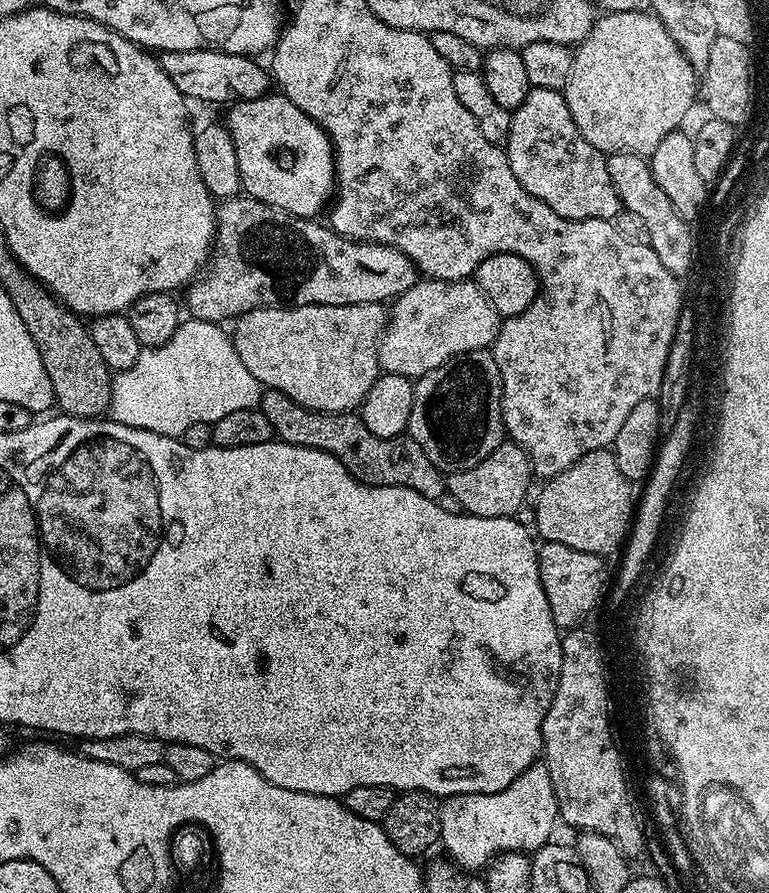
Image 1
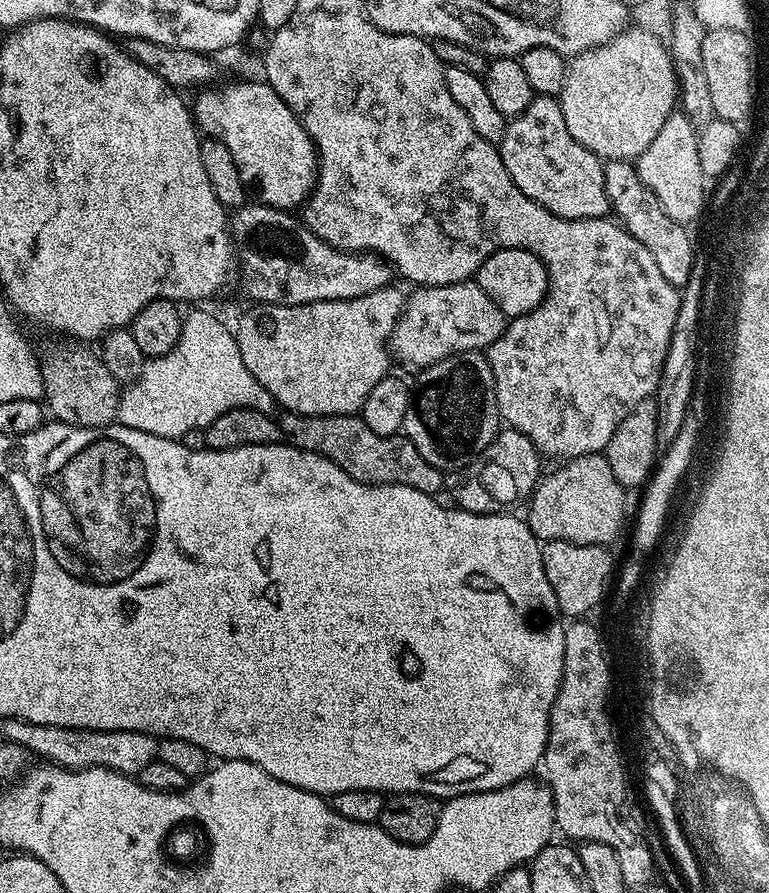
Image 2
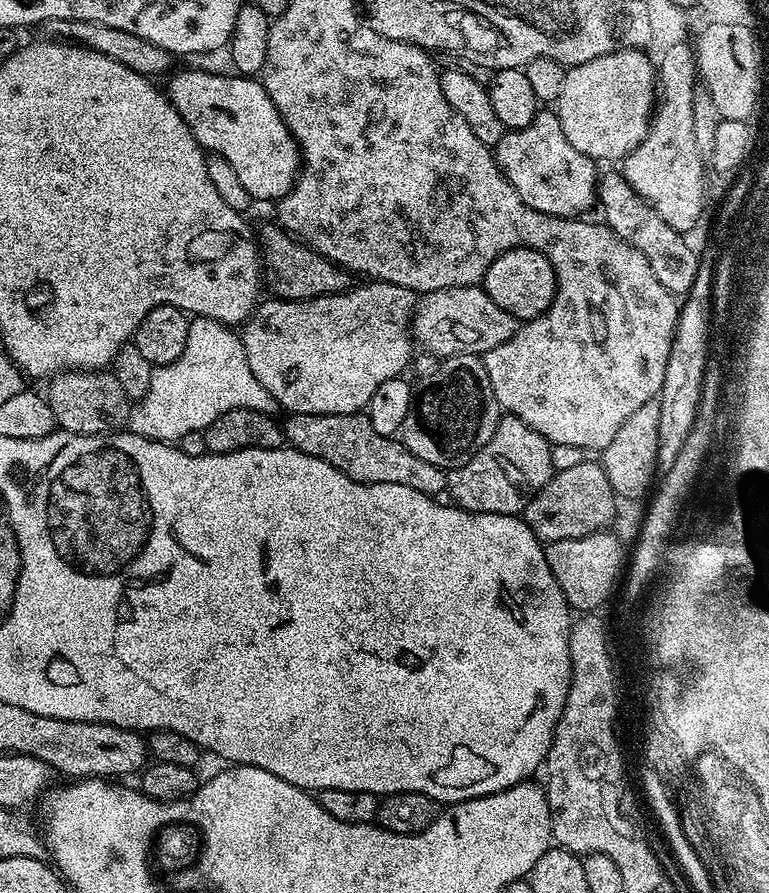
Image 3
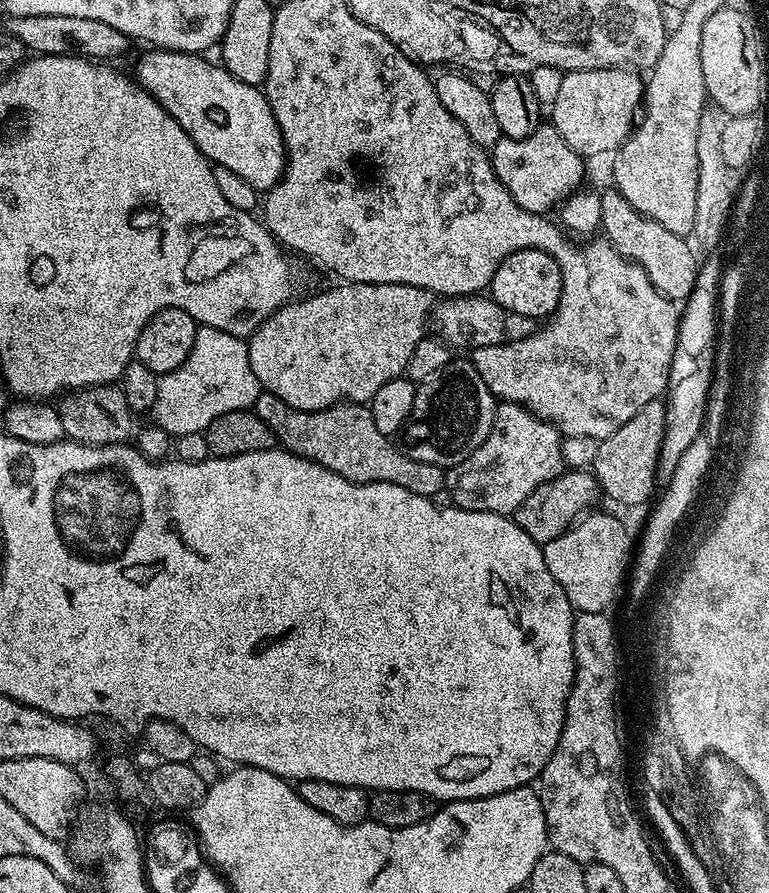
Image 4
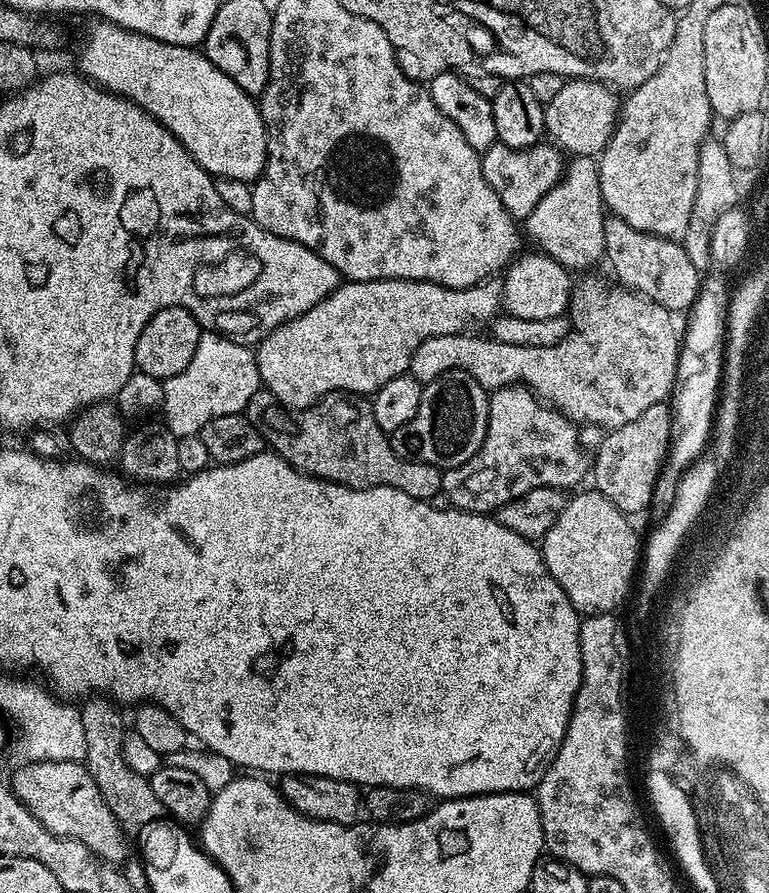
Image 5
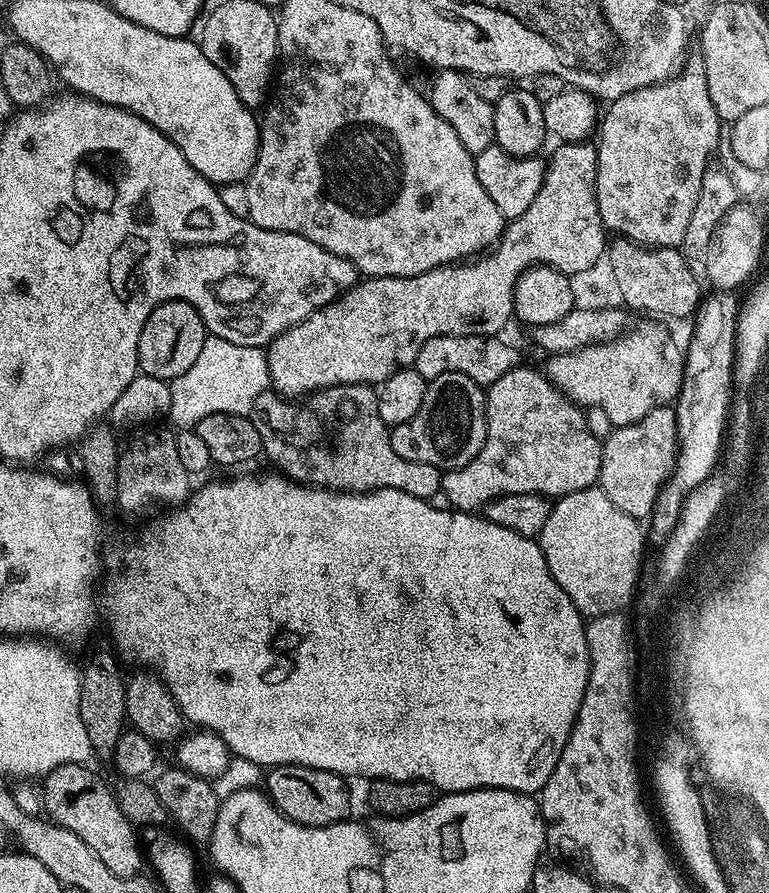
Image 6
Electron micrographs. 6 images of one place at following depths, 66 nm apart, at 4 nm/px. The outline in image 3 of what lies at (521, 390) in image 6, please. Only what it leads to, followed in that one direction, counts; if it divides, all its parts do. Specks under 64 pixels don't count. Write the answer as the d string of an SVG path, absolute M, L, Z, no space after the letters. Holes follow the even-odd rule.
M501 415L490 442L482 446L465 464L447 469L447 495L451 503L468 512L489 512L503 516L523 513L529 502L539 494L542 486L554 475L552 468L553 445L538 430L534 430L522 418Z

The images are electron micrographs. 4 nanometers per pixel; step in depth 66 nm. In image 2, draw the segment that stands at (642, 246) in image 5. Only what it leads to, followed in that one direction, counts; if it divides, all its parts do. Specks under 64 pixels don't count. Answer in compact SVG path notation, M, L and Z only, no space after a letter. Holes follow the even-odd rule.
M606 160L604 161L604 177L606 178L606 198L611 215L625 230L654 257L658 262L658 270L676 288L683 289L684 284L690 278L694 257L692 257L692 240L688 237L689 229L685 225L674 222L666 210L662 210L662 202L654 198L654 190L642 182L635 163L630 160Z

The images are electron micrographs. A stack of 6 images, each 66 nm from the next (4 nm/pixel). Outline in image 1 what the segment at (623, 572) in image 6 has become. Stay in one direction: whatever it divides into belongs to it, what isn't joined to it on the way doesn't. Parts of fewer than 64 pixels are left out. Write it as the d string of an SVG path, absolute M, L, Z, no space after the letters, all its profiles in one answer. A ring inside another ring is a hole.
M544 542L539 545L538 551L540 554L538 566L542 578L542 590L546 590L546 602L550 602L550 614L554 614L554 622L557 628L571 630L584 622L584 619L595 610L596 603L602 600L605 595L605 561L594 554L574 550L565 544Z

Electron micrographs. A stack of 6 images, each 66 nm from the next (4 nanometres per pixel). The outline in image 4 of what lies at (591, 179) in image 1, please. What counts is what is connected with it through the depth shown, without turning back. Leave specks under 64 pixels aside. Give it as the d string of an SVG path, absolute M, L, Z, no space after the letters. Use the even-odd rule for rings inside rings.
M550 122L541 123L534 134L530 134L530 138L501 138L490 150L490 159L498 182L506 186L510 198L514 198L514 202L518 202L522 210L551 213L552 207L555 209L563 205L583 185L580 183L584 180L585 157L566 146L566 138L562 138L562 134L558 134L558 130Z

